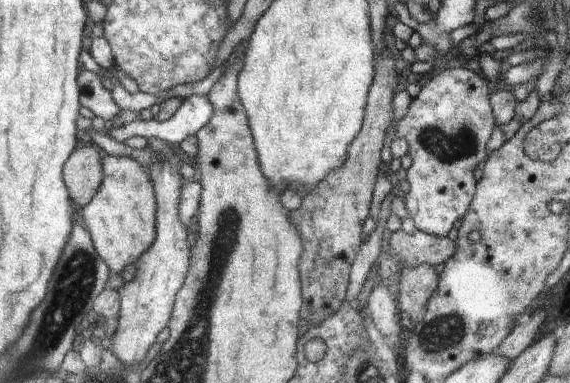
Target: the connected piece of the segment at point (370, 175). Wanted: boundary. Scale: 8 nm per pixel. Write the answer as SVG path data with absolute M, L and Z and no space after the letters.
M385 50L383 56L377 58L376 78L369 93L368 108L365 109L364 128L357 135L357 142L349 148L349 158L345 157L339 168L321 186L316 186L302 198L300 208L288 212L291 222L300 230L304 240L304 254L300 264L303 278L304 308L301 318L307 322L322 325L343 304L347 284L349 284L349 268L357 250L361 246L361 226L369 214L371 192L377 180L379 156L387 136L387 128L393 120L393 92L397 86L395 64L391 52Z

